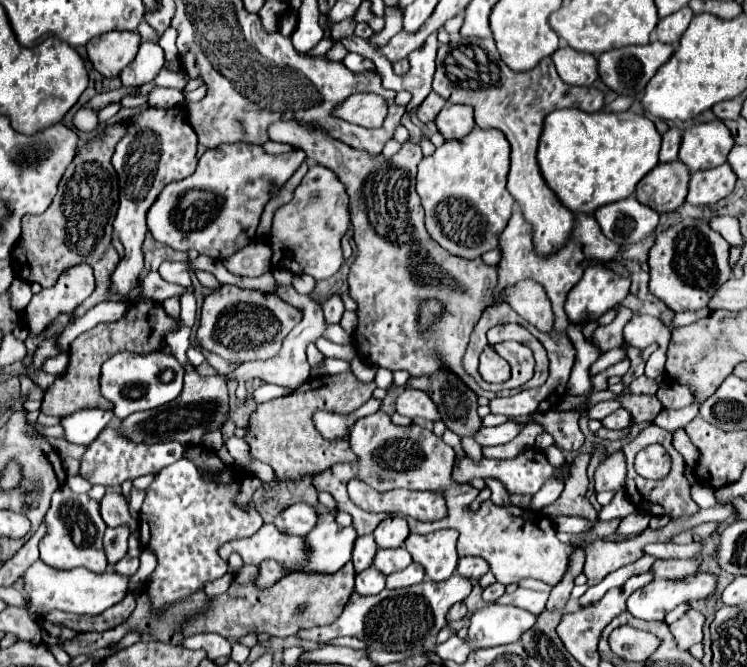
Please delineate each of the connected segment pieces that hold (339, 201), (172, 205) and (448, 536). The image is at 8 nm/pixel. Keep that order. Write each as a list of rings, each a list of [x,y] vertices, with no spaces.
[[[312,166],[294,192],[294,198],[276,210],[272,221],[272,264],[292,274],[310,274],[316,280],[334,276],[342,266],[340,240],[350,226],[348,198],[338,176],[324,166]]]
[[[234,142],[234,144],[226,144],[218,150],[206,150],[200,156],[198,168],[192,176],[164,186],[162,194],[156,198],[156,202],[150,206],[150,210],[146,214],[148,232],[152,234],[152,238],[156,242],[162,242],[174,250],[186,252],[186,250],[196,248],[204,256],[224,260],[254,240],[262,210],[264,210],[266,202],[270,200],[272,190],[282,186],[286,180],[290,180],[292,174],[304,162],[304,158],[306,158],[306,154],[302,154],[302,150],[292,150],[286,154],[272,156],[272,154],[266,154],[262,146],[246,144],[246,142]]]
[[[438,530],[428,536],[410,534],[406,538],[406,550],[410,552],[414,562],[424,566],[430,580],[440,582],[450,578],[458,566],[456,540],[456,530]]]

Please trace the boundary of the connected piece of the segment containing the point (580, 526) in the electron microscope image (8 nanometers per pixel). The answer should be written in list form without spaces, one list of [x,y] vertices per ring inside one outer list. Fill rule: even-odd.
[[[562,516],[562,518],[554,518],[554,526],[560,532],[568,532],[568,534],[582,534],[586,532],[586,526],[590,526],[590,522],[584,522],[584,518],[576,518],[576,516]]]

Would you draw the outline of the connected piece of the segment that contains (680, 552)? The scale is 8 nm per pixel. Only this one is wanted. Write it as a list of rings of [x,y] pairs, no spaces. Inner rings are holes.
[[[654,542],[654,544],[646,544],[642,548],[644,554],[650,554],[650,556],[656,556],[656,558],[692,558],[700,552],[702,544],[700,542],[692,542],[692,544],[686,544],[686,546],[678,546],[678,544],[662,544],[662,542]]]

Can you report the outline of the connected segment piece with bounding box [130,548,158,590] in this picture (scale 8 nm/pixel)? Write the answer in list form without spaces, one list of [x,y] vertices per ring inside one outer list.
[[[142,550],[142,554],[140,554],[140,568],[138,568],[138,574],[134,574],[132,578],[130,578],[130,588],[134,588],[136,590],[136,586],[140,586],[140,584],[144,584],[148,578],[150,578],[150,574],[154,572],[154,568],[156,568],[156,554],[152,552],[152,550]]]

